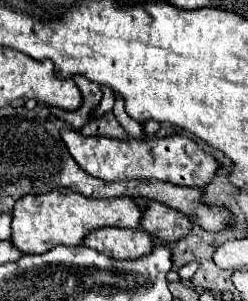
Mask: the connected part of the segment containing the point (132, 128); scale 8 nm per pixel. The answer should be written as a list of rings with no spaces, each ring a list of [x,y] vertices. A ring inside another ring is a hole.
[[[121,98],[115,100],[113,114],[117,116],[117,120],[121,122],[121,126],[125,128],[125,132],[127,132],[129,136],[133,136],[135,140],[141,140],[141,138],[143,138],[143,124],[137,124],[133,118],[127,116],[127,112],[125,112],[125,108],[123,108],[123,104],[121,104]]]

